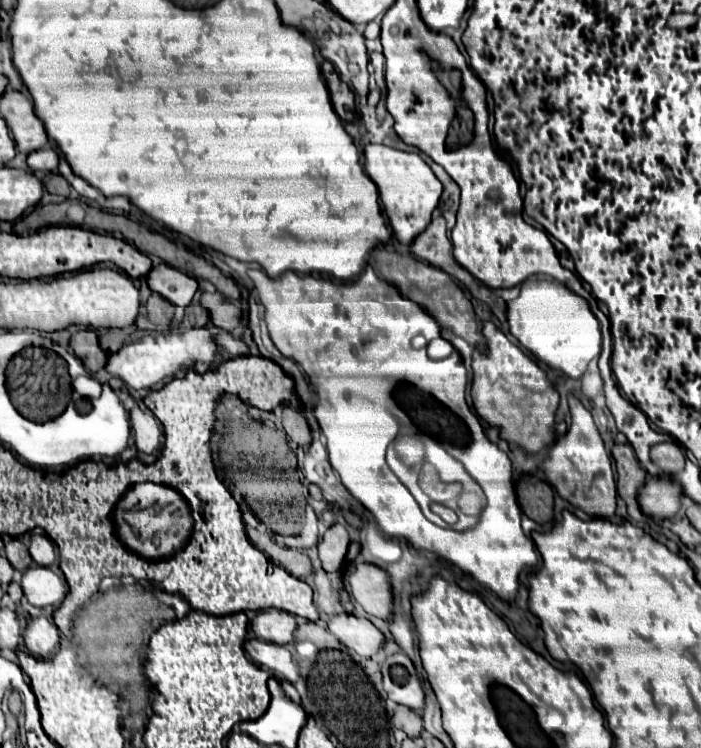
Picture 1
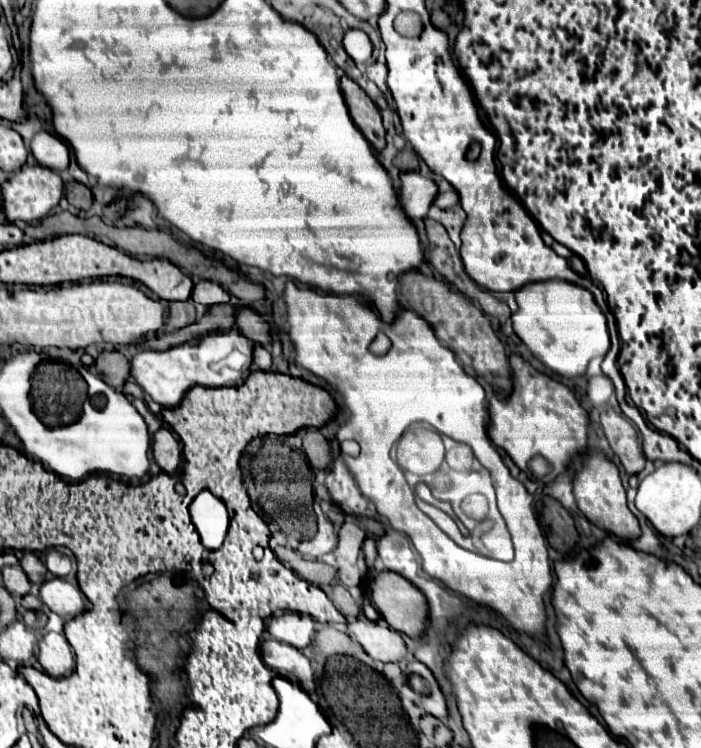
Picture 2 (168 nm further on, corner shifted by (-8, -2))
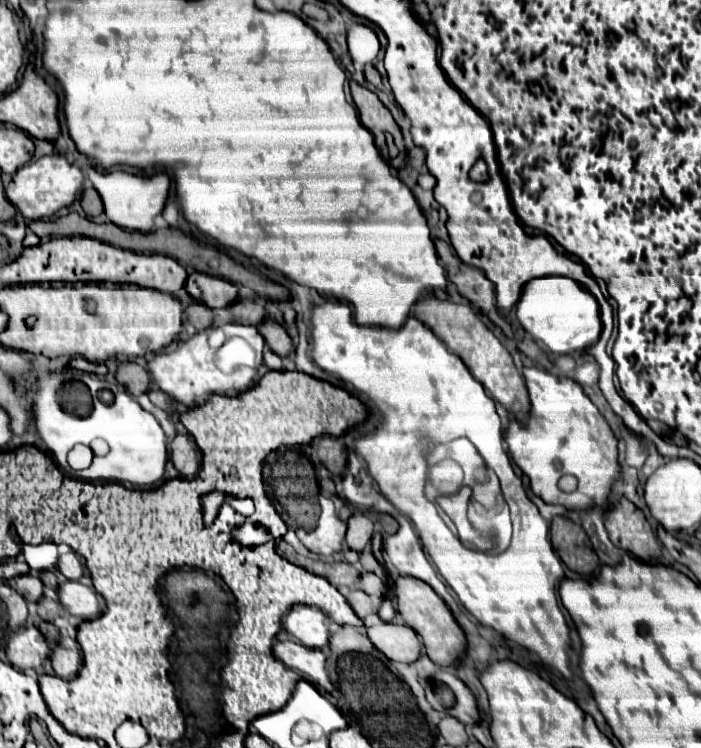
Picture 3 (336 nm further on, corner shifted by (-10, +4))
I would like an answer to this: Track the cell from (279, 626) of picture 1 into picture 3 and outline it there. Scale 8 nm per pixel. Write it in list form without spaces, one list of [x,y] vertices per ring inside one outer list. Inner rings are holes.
[[[295,605],[285,617],[285,629],[299,643],[307,647],[325,647],[331,635],[329,625],[331,619],[321,609],[307,607],[307,605]],[[309,643],[321,643],[321,645],[309,645]]]

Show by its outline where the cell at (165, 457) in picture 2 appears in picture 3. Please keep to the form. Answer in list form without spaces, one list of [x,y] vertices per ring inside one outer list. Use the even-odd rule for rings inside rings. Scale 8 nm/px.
[[[177,435],[171,443],[171,461],[173,461],[175,469],[187,479],[193,479],[201,467],[201,457],[199,457],[197,445],[183,435]]]

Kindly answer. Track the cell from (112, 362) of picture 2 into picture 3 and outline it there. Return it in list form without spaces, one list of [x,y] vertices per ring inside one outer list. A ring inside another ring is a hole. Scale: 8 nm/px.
[[[123,363],[117,371],[117,381],[133,395],[139,397],[151,387],[151,375],[137,363]]]

